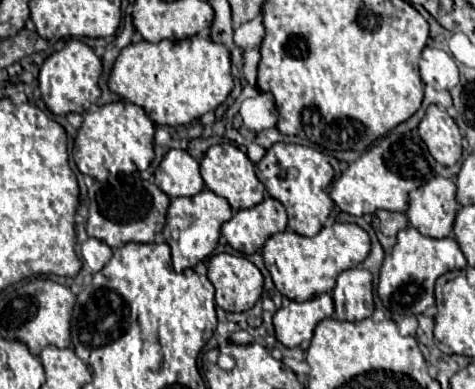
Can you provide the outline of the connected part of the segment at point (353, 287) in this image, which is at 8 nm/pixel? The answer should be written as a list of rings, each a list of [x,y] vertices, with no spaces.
[[[351,268],[337,276],[333,288],[335,318],[337,320],[363,320],[373,314],[373,276],[365,268]]]

